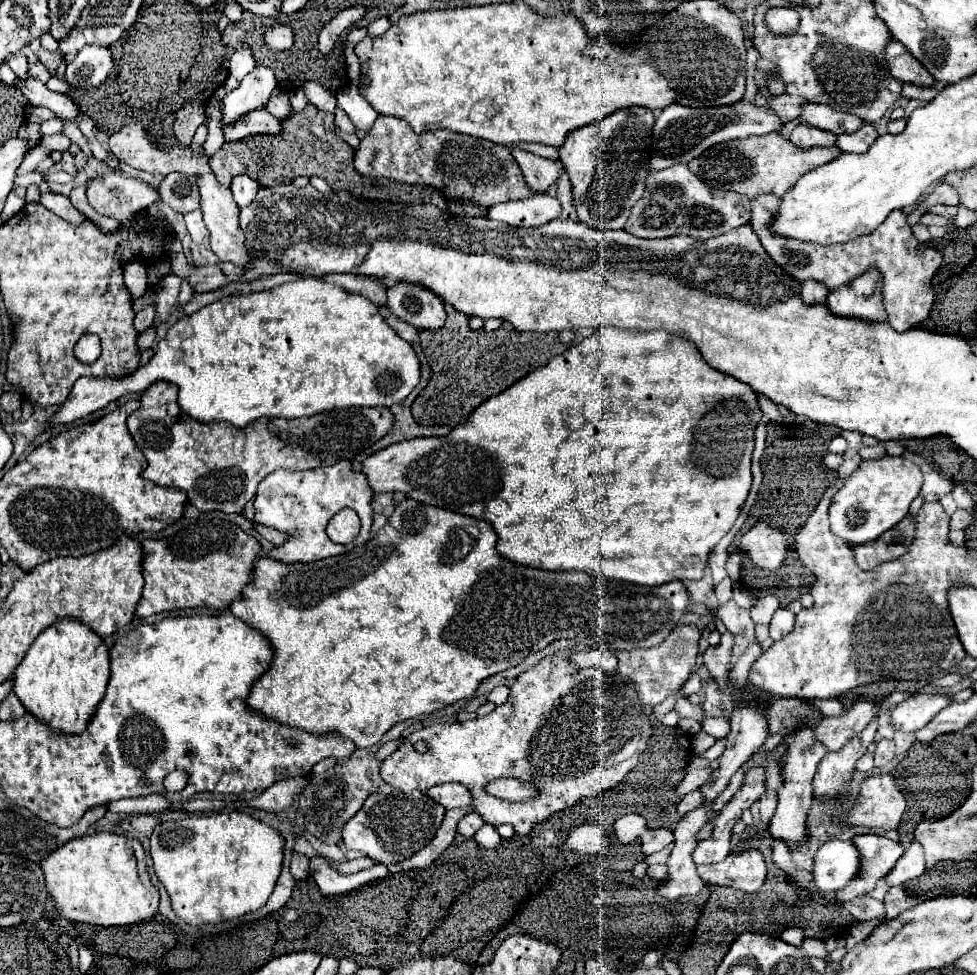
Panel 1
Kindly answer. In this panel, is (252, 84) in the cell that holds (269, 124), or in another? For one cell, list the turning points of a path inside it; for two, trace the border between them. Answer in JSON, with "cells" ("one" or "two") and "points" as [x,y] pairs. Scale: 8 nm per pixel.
{"cells":"two","points":[[224,131],[229,125],[235,124],[248,112],[265,108]]}

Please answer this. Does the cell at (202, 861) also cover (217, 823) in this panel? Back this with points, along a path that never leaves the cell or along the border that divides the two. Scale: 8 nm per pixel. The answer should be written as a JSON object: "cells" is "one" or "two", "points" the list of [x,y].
{"cells":"one","points":[[206,844]]}

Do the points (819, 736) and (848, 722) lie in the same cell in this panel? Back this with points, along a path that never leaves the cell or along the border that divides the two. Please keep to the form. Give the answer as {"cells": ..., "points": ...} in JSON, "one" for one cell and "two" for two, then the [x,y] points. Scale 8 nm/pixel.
{"cells":"one","points":[[832,726]]}

